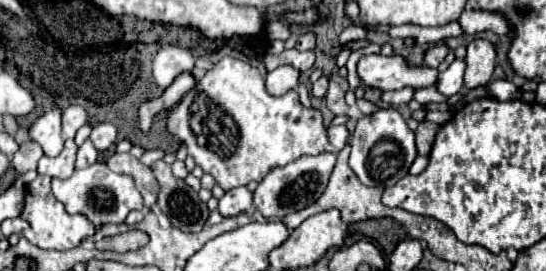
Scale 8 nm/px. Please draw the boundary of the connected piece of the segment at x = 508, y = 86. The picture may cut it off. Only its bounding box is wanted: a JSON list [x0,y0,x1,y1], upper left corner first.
[488,81,520,101]

